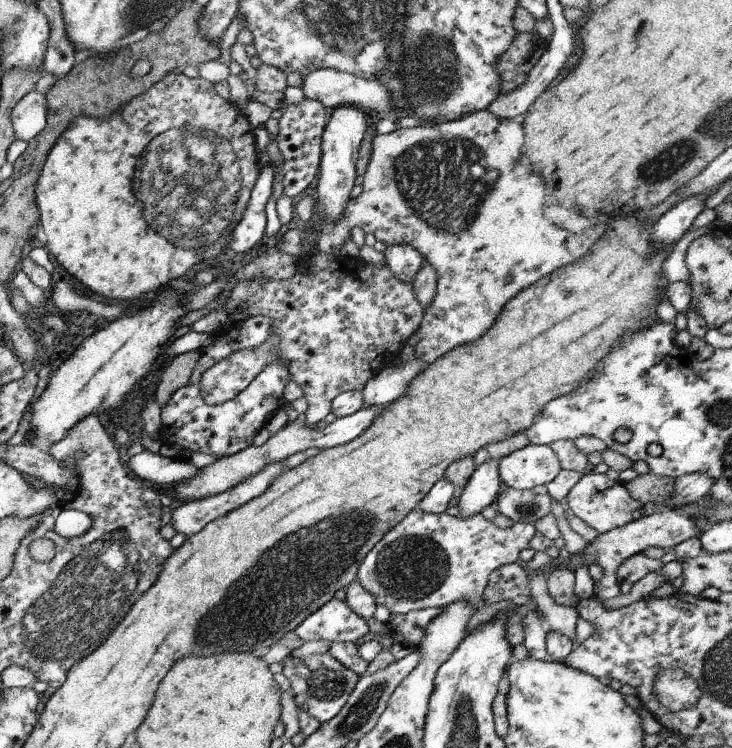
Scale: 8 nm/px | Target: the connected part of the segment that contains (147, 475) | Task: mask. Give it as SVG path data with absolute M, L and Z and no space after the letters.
M144 449L139 454L129 457L126 464L136 478L158 489L162 484L177 484L181 480L189 480L199 470L185 459L164 458Z

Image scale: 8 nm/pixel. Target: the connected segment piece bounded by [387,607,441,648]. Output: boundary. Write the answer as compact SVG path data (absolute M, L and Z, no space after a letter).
M430 607L411 610L407 614L393 614L391 612L387 624L391 629L393 637L405 638L415 648L419 644L419 640L423 640L425 626L431 620L435 620L435 616L439 616L439 612L441 612L441 609Z

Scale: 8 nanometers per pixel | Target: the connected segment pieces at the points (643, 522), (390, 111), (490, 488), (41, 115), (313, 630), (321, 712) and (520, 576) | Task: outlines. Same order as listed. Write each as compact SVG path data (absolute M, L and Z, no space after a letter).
M659 510L659 512L653 512L649 516L640 516L637 520L621 526L621 528L615 528L615 530L609 530L609 532L603 532L599 534L593 542L586 544L585 550L579 552L579 554L571 554L569 556L569 562L563 564L563 560L551 559L551 562L547 564L547 568L543 570L543 574L547 575L549 572L553 572L555 568L563 568L563 570L569 571L579 566L588 566L589 564L597 564L602 569L603 583L600 591L596 592L596 597L600 602L609 598L615 597L619 594L619 584L615 580L615 568L629 556L640 553L645 548L659 547L665 551L671 551L673 547L685 540L689 540L691 536L697 535L697 526L690 517L685 514L669 510Z
M319 68L309 72L302 78L301 92L305 99L317 100L321 106L327 108L337 108L339 106L353 106L356 109L364 110L366 113L372 112L379 116L376 126L376 135L383 135L397 130L396 121L399 119L399 109L391 106L390 92L376 78L369 79L358 75L351 75L331 69Z
M487 458L477 464L469 481L460 491L457 500L457 516L465 518L478 514L485 506L493 506L503 485L499 479L499 459Z
M30 91L11 108L9 120L14 138L29 142L45 127L45 98L39 92Z
M333 596L330 602L325 602L321 608L303 618L289 636L303 641L355 643L367 633L365 618L355 614L344 600Z
M328 653L313 654L306 661L295 661L290 657L290 660L285 664L283 661L280 663L281 668L283 668L282 674L291 685L289 693L296 708L309 714L320 724L328 722L339 713L353 688L355 688L357 678L359 678L355 675L355 672L351 672L343 664L339 664Z
M516 563L505 564L495 568L487 580L483 590L485 603L509 600L519 607L529 600L530 591L527 574L523 567Z

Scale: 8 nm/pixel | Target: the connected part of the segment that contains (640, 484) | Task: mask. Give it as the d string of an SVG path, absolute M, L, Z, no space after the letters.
M647 473L640 476L636 475L633 480L629 480L627 484L624 484L624 488L627 490L628 496L631 496L631 499L641 506L647 502L651 502L655 506L659 504L663 506L663 502L667 502L671 498L674 480Z

